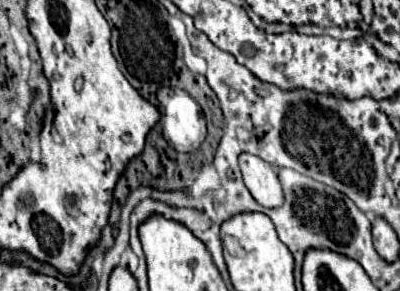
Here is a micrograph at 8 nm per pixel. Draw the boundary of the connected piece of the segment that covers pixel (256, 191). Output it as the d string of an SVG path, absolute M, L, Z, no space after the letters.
M239 154L239 168L243 172L243 182L249 188L251 196L265 208L275 208L283 204L283 192L281 182L277 178L277 172L253 154Z

